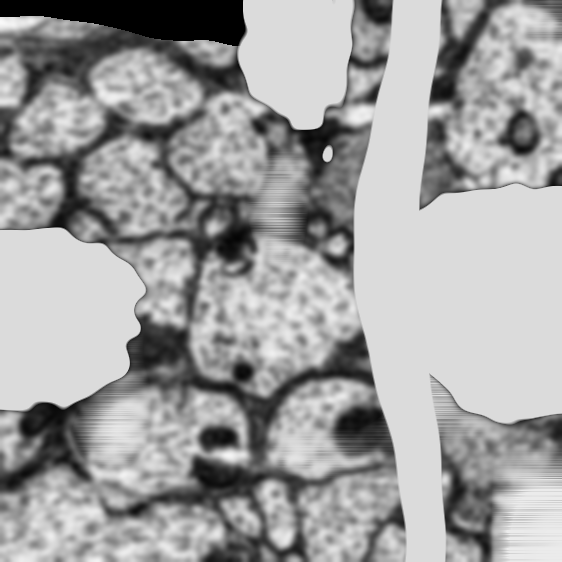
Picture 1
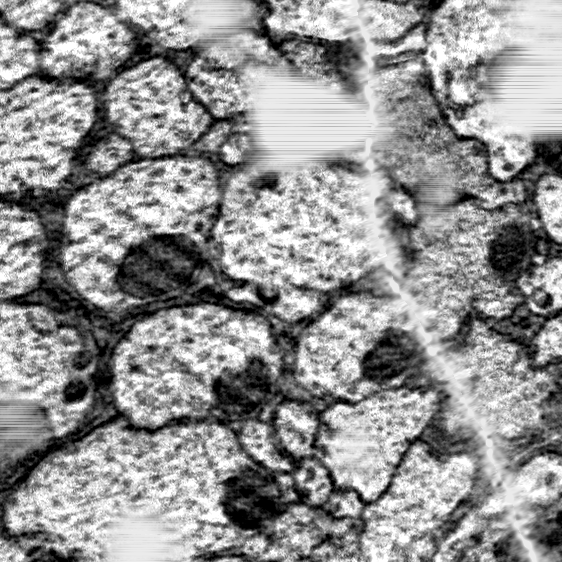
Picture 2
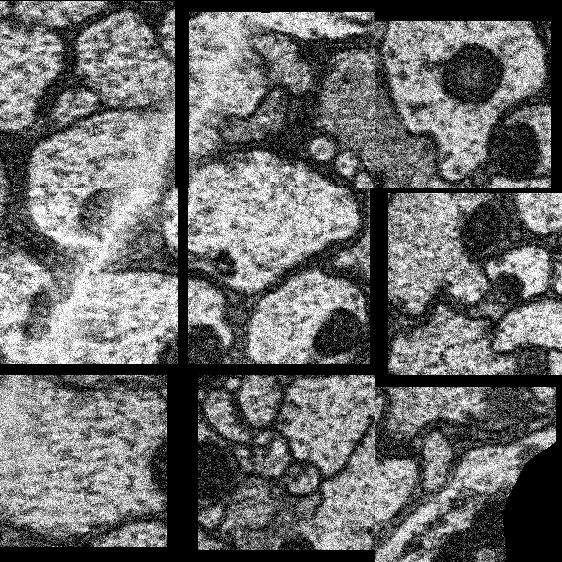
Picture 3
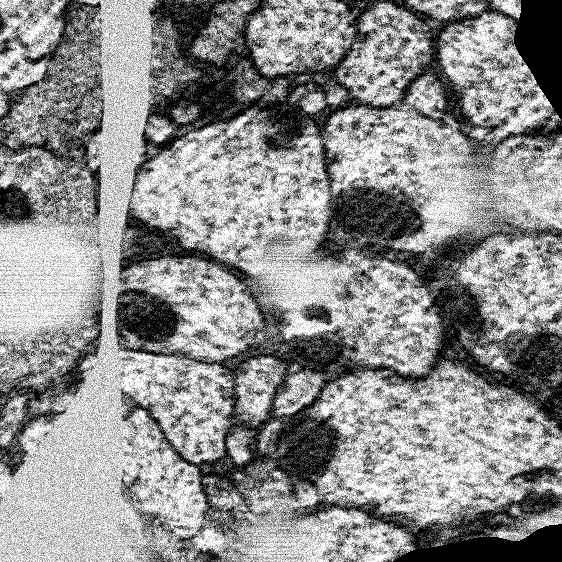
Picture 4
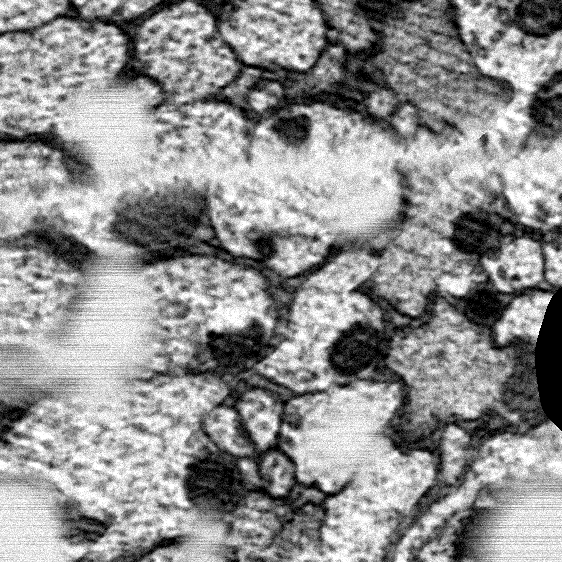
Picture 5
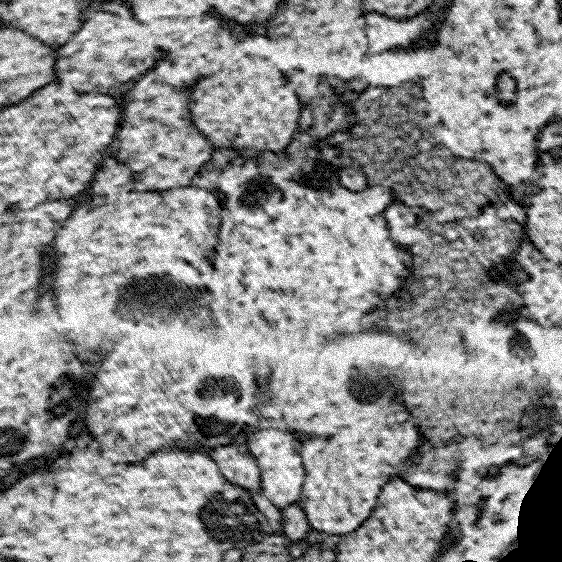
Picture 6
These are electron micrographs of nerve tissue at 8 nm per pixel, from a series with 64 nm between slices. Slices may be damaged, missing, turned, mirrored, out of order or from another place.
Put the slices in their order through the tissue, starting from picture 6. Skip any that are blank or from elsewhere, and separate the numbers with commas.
6, 1, 4, 5, 2, 3

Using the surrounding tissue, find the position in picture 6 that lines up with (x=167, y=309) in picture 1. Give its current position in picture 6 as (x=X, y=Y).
(x=189, y=259)

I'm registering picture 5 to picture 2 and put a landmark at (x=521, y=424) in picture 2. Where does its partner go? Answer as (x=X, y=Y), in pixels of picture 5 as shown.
(x=482, y=399)

